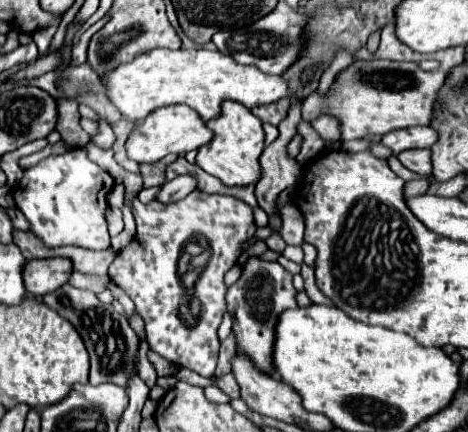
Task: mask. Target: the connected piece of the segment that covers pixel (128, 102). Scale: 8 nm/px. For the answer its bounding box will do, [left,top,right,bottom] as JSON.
[103,48,297,120]

